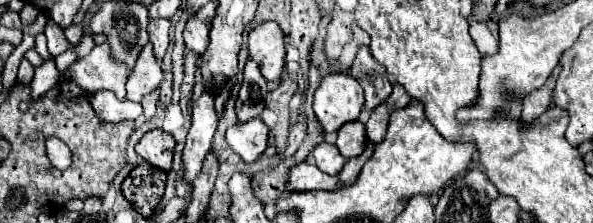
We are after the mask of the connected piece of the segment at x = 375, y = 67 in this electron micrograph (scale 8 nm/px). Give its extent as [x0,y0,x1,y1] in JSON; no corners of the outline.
[349,44,391,110]

